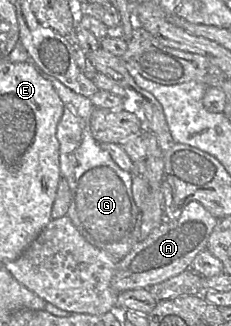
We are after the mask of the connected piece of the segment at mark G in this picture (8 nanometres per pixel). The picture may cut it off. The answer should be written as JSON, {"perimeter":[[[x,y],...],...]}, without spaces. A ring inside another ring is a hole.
{"perimeter":[[[46,75],[63,102],[64,111],[58,123],[56,137],[59,142],[59,167],[70,190],[70,205],[67,217],[80,234],[93,246],[107,252],[117,261],[122,260],[141,240],[142,212],[132,193],[132,175],[122,170],[103,150],[91,133],[91,115],[95,108],[91,98],[72,91],[56,78]]]}

